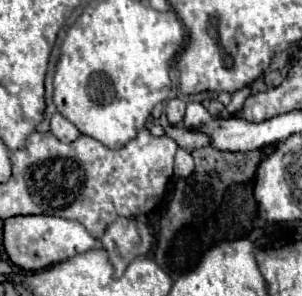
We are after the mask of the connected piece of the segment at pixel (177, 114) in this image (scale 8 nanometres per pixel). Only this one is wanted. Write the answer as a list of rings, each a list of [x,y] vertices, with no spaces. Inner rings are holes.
[[[170,99],[168,105],[166,105],[166,117],[168,117],[168,123],[170,123],[170,125],[182,123],[184,111],[186,111],[186,103],[184,103],[182,99]]]

